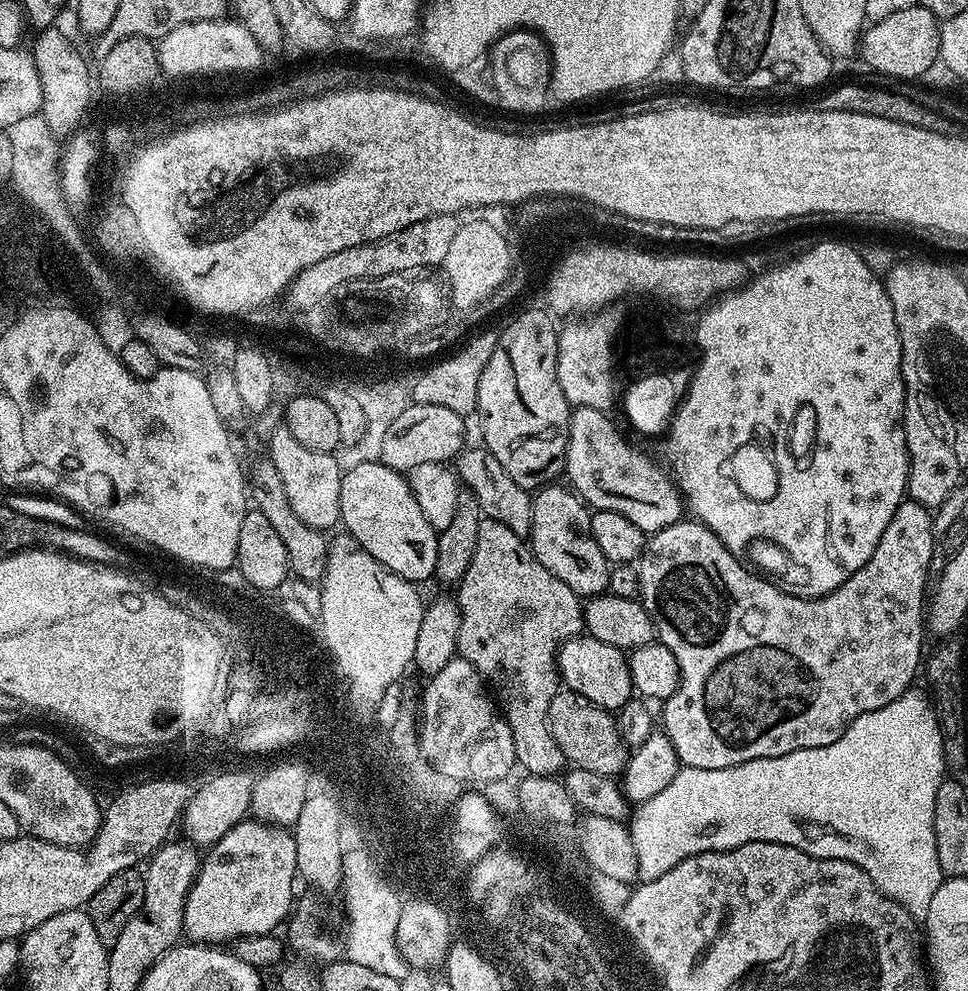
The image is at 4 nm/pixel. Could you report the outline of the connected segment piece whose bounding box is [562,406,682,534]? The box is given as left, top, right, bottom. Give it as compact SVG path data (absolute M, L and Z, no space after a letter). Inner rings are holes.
M591 406L573 411L572 420L568 423L568 445L562 457L562 468L566 476L568 472L567 483L585 504L596 510L622 514L622 518L630 518L630 522L634 522L634 526L646 534L654 534L666 526L677 524L682 519L682 497L675 479L667 471L664 473L646 453L627 444L623 434L612 425L610 417L611 415L594 410Z

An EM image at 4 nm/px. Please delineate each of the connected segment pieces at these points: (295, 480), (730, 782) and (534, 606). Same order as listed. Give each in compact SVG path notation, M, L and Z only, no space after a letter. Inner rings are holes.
M280 426L274 434L266 441L268 447L267 455L274 462L278 474L282 474L282 486L286 486L286 498L306 522L306 526L329 530L328 528L337 527L340 524L340 478L342 467L335 459L337 458L330 452L319 452L318 450L306 450L290 430Z
M909 690L894 702L890 702L870 714L862 714L858 718L854 718L854 722L850 722L850 726L842 734L842 738L838 738L838 742L830 742L830 746L811 748L810 750L794 750L794 754L782 754L778 758L758 758L722 770L681 767L674 774L670 786L666 786L666 790L662 790L662 794L654 794L654 798L639 805L631 817L630 833L636 851L636 874L641 881L653 880L666 874L666 870L672 870L674 866L678 866L678 862L703 852L725 852L750 842L774 842L802 850L816 860L854 862L859 868L866 870L866 874L872 879L874 886L878 886L878 890L882 894L886 894L894 902L898 902L917 922L920 922L927 916L930 910L930 901L933 900L938 886L946 879L942 866L938 862L938 846L934 838L934 802L938 794L938 786L945 778L944 736L940 732L936 712L932 709L927 695L919 696L916 690Z
M487 518L481 519L478 526L478 546L474 550L474 558L470 558L470 570L466 570L466 574L460 579L458 591L460 591L458 603L461 626L458 630L456 647L459 655L469 660L476 667L486 681L487 687L494 693L495 703L502 713L502 718L508 723L511 734L513 734L517 765L520 768L524 767L523 771L530 776L555 777L557 774L563 773L566 768L566 761L562 750L558 750L558 742L554 742L554 738L548 729L548 711L550 710L550 698L554 698L554 694L561 691L562 688L560 673L556 666L556 653L559 652L567 640L573 640L575 636L584 632L584 609L581 597L576 596L574 590L570 590L570 586L566 586L566 582L562 582L562 578L554 578L554 574L550 574L550 570L546 570L546 566L542 566L542 562L538 562L538 558L526 543L525 537L514 534L514 530L510 530L510 526L502 526L502 522Z

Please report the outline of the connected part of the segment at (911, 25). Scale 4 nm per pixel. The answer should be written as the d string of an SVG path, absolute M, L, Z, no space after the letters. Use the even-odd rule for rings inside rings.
M919 6L901 10L890 18L882 18L882 22L865 27L858 45L858 56L884 76L916 80L926 75L940 60L940 26L941 21L930 14L930 10Z

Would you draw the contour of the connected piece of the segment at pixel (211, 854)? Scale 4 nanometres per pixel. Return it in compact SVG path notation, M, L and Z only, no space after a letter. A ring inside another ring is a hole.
M245 818L235 824L219 842L211 845L207 852L184 907L184 936L189 941L220 946L244 936L266 936L275 933L276 927L289 919L294 908L292 879L298 876L296 838L289 829L263 824L255 818Z

